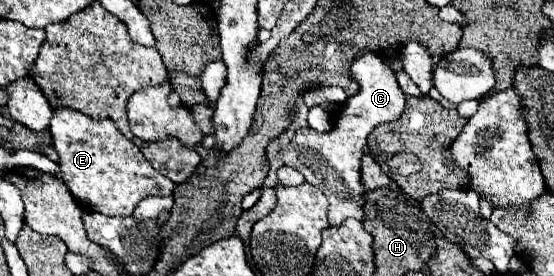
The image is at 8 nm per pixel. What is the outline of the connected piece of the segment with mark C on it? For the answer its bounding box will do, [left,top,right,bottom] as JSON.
[281,51,405,225]

